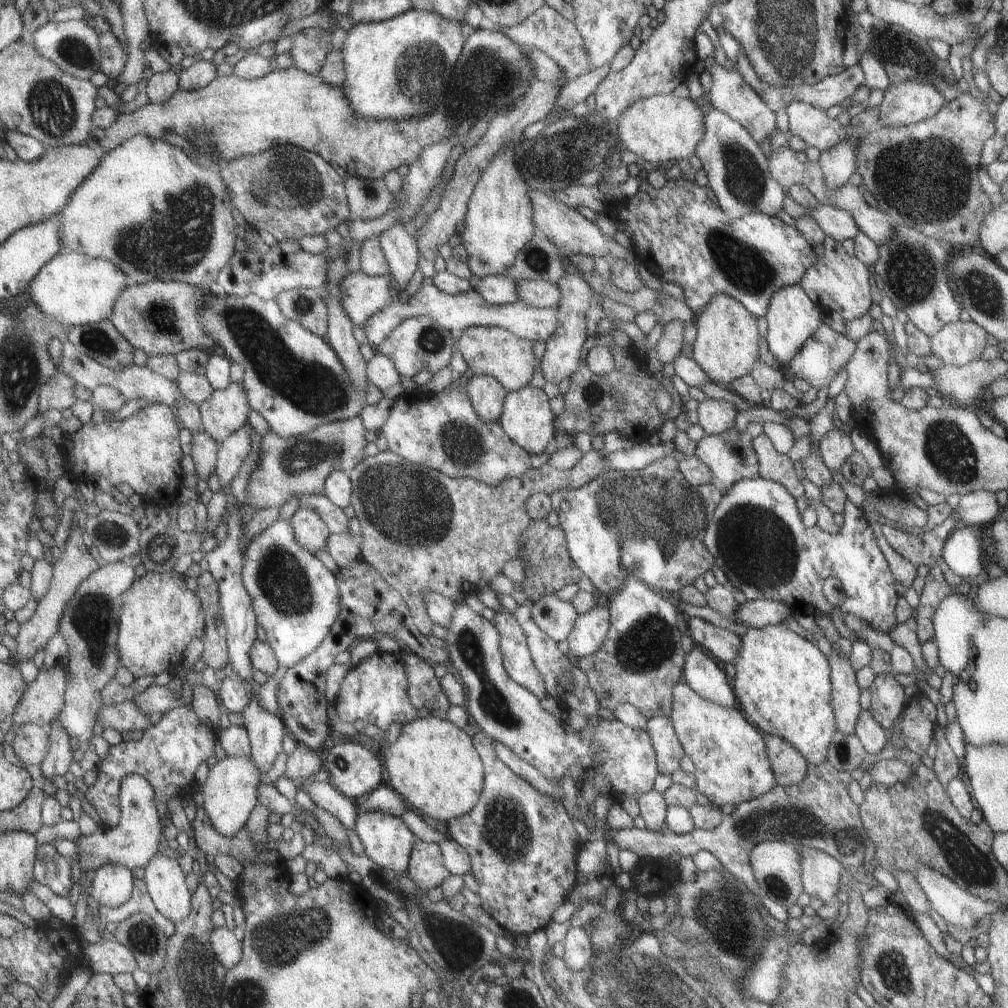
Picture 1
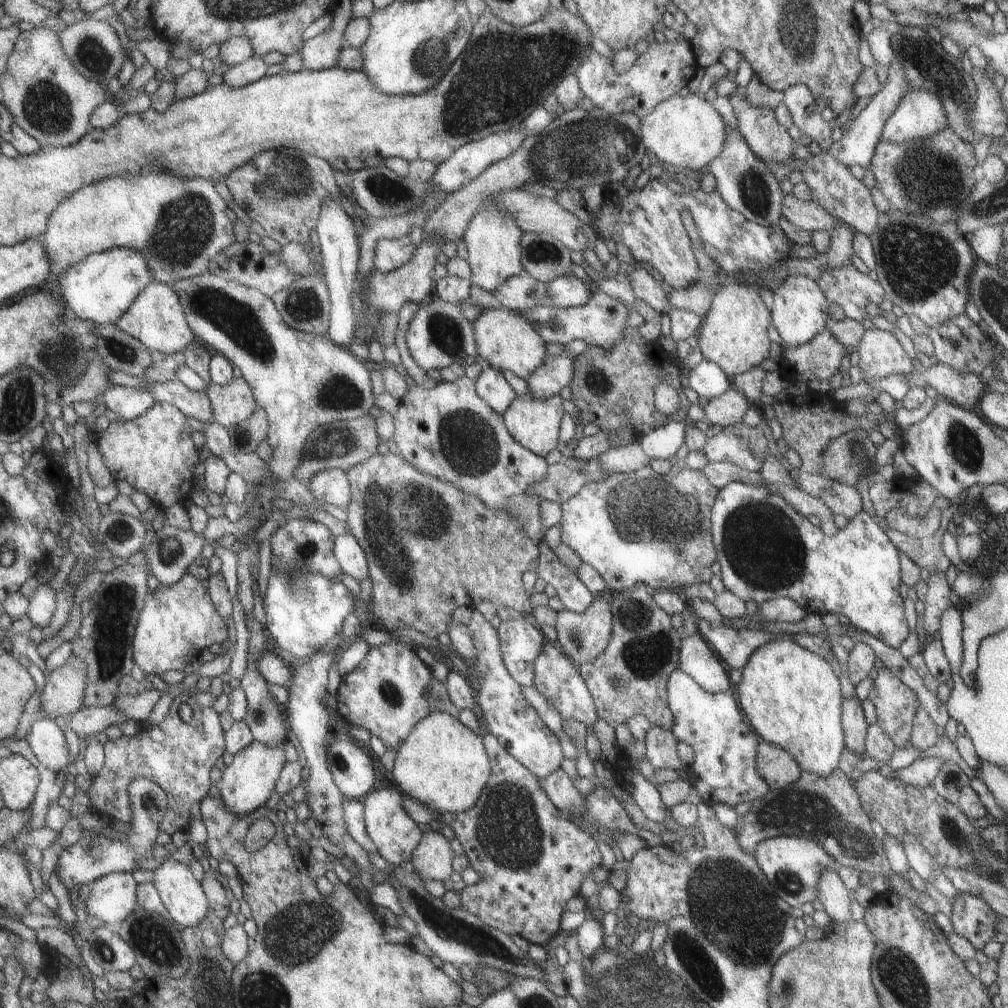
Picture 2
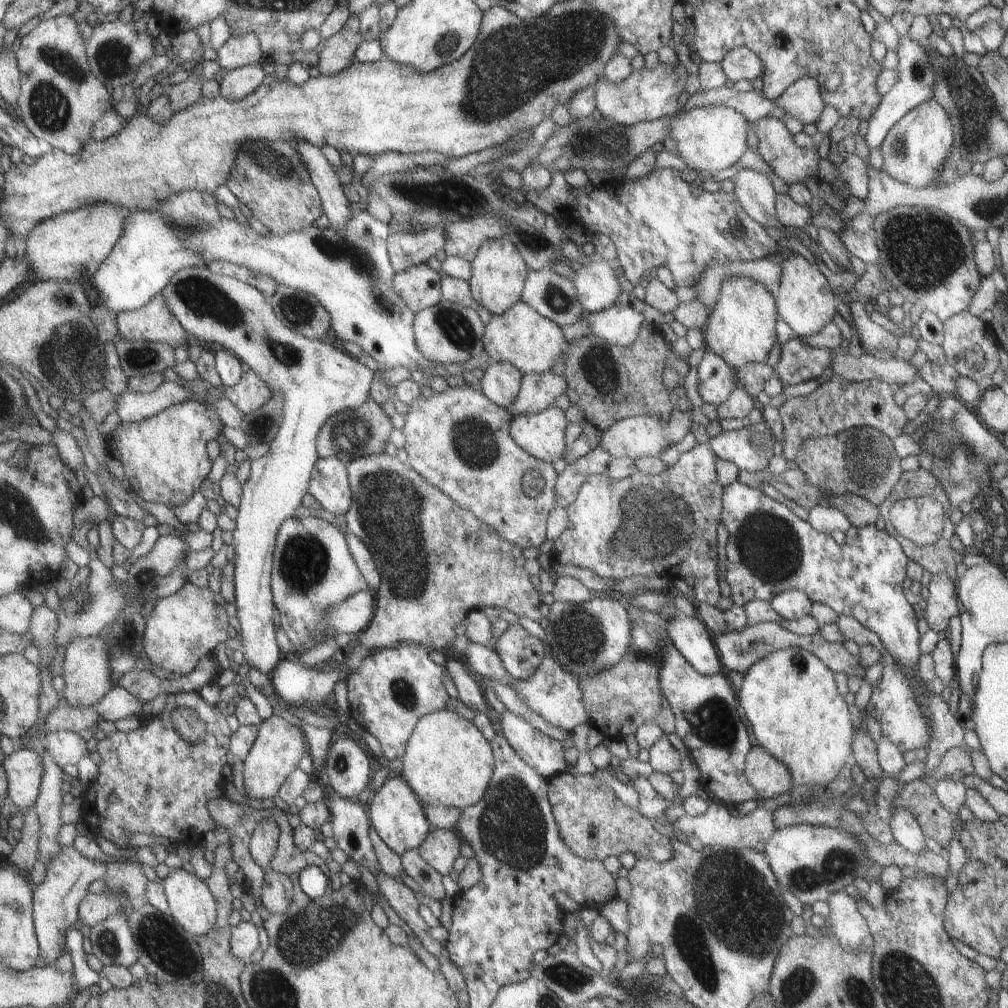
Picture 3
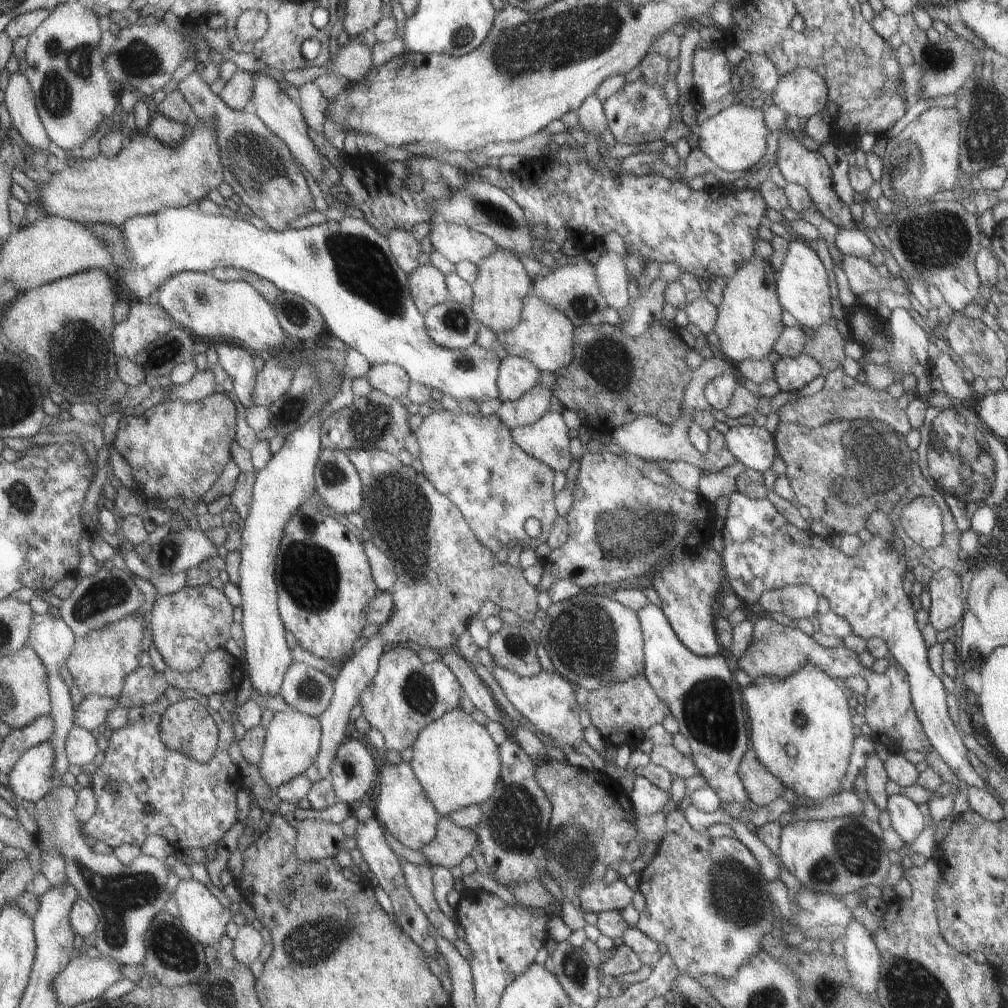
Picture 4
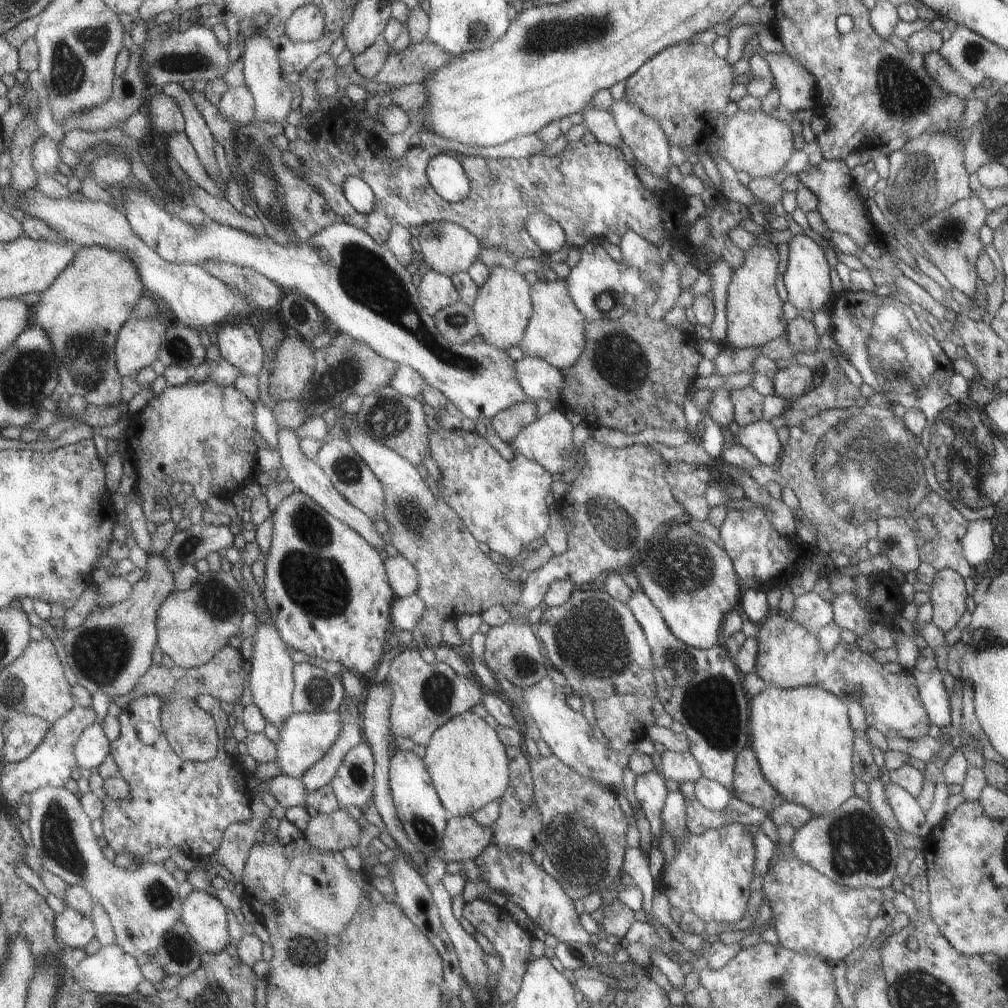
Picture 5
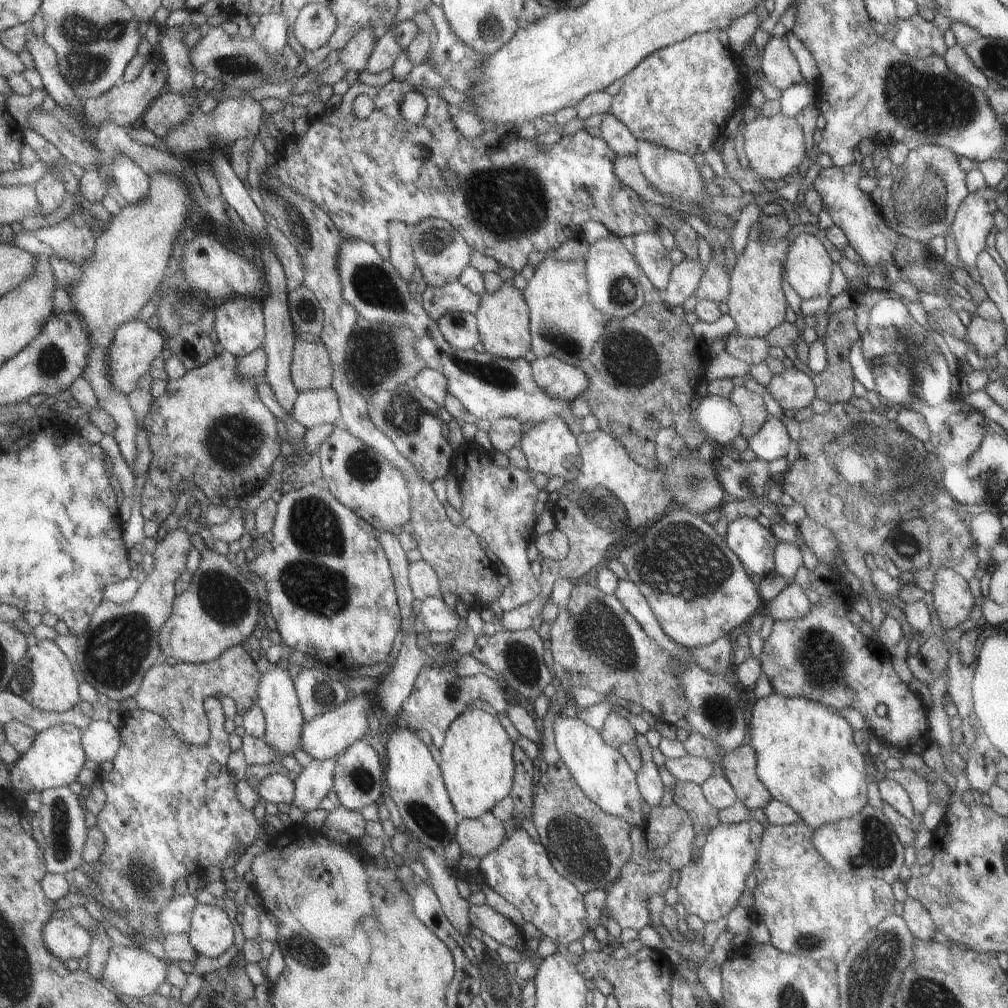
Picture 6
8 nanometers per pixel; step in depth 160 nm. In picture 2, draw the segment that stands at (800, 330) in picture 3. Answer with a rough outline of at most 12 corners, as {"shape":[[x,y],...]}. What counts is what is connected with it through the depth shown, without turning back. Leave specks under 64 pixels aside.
{"shape":[[787,276],[772,292],[769,322],[781,347],[825,327],[830,304],[815,281]]}

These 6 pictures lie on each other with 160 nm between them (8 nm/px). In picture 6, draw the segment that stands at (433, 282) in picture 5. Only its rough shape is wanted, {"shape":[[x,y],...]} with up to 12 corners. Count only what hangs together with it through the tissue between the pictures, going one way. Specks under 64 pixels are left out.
{"shape":[[459,281],[427,286],[422,304],[435,322],[451,311],[476,314],[483,295]]}

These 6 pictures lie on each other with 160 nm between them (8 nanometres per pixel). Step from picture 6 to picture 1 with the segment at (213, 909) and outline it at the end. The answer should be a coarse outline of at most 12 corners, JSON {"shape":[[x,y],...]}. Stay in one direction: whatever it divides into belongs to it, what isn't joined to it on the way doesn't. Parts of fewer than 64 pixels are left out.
{"shape":[[159,852],[144,869],[163,916],[181,923],[194,892],[175,857]]}

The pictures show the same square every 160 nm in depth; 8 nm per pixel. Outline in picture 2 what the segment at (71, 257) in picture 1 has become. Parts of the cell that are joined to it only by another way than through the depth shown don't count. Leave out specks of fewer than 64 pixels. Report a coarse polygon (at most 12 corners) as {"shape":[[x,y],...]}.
{"shape":[[135,248],[91,254],[57,276],[65,308],[116,324],[154,280]]}

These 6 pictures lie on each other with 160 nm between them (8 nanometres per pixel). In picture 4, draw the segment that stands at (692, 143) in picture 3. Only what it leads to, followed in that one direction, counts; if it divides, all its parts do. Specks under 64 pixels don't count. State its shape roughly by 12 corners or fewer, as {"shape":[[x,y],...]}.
{"shape":[[741,102],[695,126],[697,148],[725,178],[765,152],[761,111]]}

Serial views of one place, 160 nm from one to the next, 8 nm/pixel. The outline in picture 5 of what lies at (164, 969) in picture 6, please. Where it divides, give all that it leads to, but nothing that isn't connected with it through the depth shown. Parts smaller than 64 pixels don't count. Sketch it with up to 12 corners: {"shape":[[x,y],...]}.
{"shape":[[119,944],[72,964],[89,991],[127,995],[146,980],[143,960]]}

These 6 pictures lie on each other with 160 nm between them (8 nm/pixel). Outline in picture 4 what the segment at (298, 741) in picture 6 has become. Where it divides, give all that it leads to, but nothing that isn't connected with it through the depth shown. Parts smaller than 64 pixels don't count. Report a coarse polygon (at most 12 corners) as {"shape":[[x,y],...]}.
{"shape":[[317,414],[256,473],[239,548],[248,674],[281,696],[278,605],[287,522],[316,492]]}

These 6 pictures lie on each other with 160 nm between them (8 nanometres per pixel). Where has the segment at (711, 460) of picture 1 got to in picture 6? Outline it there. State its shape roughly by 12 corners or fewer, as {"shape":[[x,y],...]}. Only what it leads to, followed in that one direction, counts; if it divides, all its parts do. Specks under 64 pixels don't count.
{"shape":[[769,417],[746,438],[747,449],[769,462],[785,457],[785,423]]}

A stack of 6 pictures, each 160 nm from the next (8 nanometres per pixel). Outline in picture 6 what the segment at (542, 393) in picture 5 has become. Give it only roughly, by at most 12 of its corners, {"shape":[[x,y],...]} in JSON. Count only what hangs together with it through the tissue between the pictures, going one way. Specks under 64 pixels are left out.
{"shape":[[554,356],[529,364],[546,395],[572,401],[587,388],[581,369]]}

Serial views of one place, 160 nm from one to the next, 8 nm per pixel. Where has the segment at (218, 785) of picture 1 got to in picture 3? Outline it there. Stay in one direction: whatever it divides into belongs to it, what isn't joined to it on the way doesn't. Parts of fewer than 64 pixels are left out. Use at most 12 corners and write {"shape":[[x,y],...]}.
{"shape":[[271,715],[243,761],[243,788],[273,799],[309,755],[305,732]]}

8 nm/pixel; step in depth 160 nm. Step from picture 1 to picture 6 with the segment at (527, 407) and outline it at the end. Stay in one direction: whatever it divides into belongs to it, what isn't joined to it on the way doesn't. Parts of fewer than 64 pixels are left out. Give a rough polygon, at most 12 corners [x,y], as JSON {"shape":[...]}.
{"shape":[[561,419],[534,424],[517,445],[527,468],[572,481],[581,460]]}

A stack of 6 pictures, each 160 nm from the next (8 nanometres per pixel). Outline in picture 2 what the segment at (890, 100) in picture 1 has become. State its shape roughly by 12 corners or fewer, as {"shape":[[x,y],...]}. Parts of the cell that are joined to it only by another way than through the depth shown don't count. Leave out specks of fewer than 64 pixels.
{"shape":[[908,89],[880,140],[909,144],[947,125],[931,92]]}

